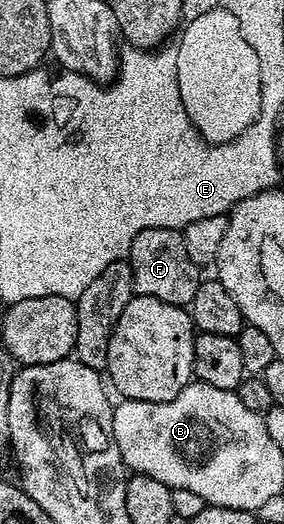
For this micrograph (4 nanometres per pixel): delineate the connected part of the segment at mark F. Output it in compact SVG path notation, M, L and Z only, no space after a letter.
M147 229L132 241L126 258L132 269L132 287L139 296L162 299L181 307L191 306L194 291L198 291L202 280L201 270L186 255L186 243L179 229Z

